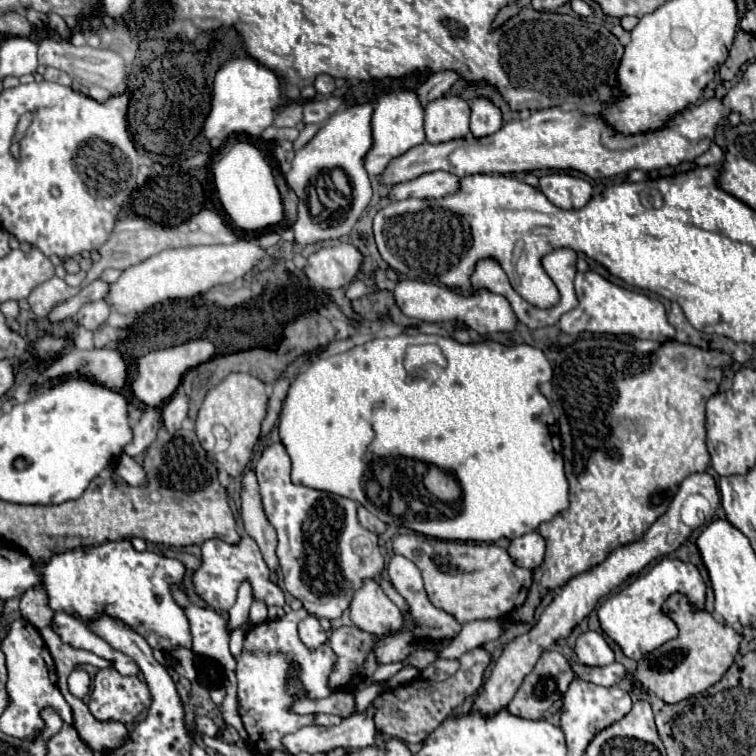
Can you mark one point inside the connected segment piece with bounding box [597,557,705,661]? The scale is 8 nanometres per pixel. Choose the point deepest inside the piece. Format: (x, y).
(639, 629)

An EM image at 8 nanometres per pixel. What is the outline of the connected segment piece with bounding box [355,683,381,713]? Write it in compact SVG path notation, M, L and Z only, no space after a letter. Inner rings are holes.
M375 683L375 685L365 687L363 691L359 691L359 693L355 695L355 713L365 711L367 705L369 705L377 695L379 695L379 691L381 691L381 683Z

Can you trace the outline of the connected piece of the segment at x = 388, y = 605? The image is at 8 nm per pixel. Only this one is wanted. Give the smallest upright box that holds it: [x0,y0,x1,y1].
[349,581,403,635]

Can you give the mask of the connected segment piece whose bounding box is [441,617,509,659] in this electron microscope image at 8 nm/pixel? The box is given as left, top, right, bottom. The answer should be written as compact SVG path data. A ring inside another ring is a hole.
M509 617L471 621L469 625L463 625L461 633L453 639L453 647L447 647L441 657L451 657L451 659L461 657L465 651L497 639L499 637L499 619L509 619Z

